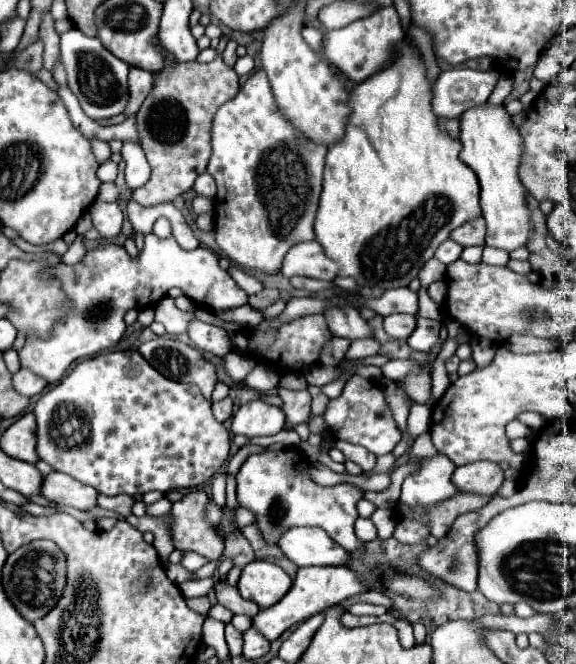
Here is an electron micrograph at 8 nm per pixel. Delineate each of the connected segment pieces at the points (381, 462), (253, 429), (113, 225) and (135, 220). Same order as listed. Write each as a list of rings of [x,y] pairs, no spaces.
[[[392,453],[380,456],[377,458],[377,464],[375,468],[370,472],[363,472],[364,475],[372,475],[376,473],[387,473],[390,471],[390,468],[396,462],[396,458]]]
[[[254,400],[238,408],[232,416],[232,432],[248,438],[272,436],[284,428],[284,412],[264,400]]]
[[[96,200],[88,212],[92,214],[94,228],[100,232],[102,238],[116,238],[122,232],[124,212],[120,204],[108,204],[108,202]]]
[[[134,200],[126,202],[126,212],[128,212],[128,220],[132,222],[134,232],[140,232],[140,234],[150,234],[154,222],[160,216],[164,216],[162,206],[154,206],[154,208],[148,210],[148,208],[136,204]]]

